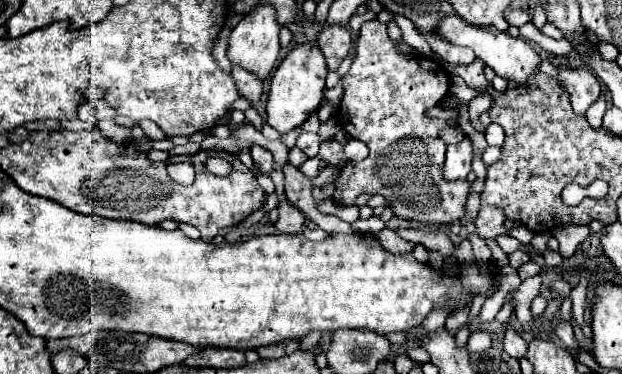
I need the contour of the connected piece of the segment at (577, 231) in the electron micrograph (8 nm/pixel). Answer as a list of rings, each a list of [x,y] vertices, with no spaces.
[[[561,226],[555,230],[555,238],[559,240],[561,246],[561,256],[571,258],[581,242],[589,236],[589,226]]]

